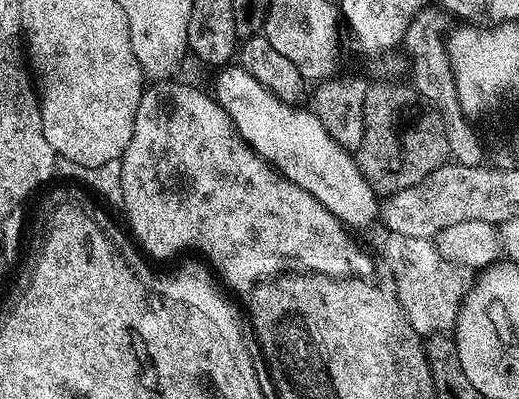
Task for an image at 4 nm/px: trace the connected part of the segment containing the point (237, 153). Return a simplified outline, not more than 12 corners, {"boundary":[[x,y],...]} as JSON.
{"boundary":[[156,80],[121,158],[145,255],[251,295],[287,262],[371,275],[344,223]]}

